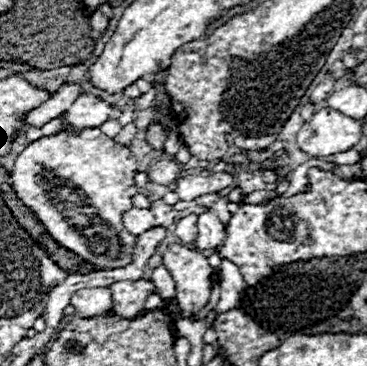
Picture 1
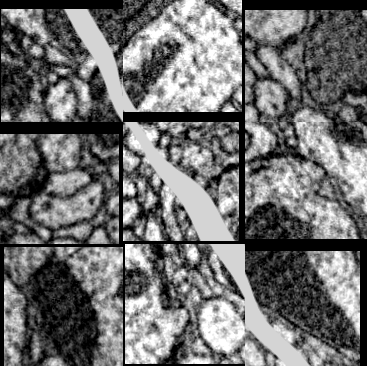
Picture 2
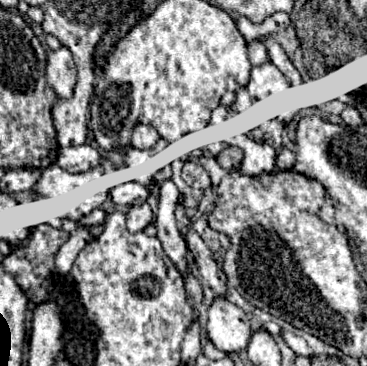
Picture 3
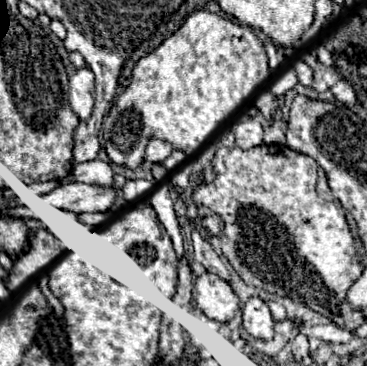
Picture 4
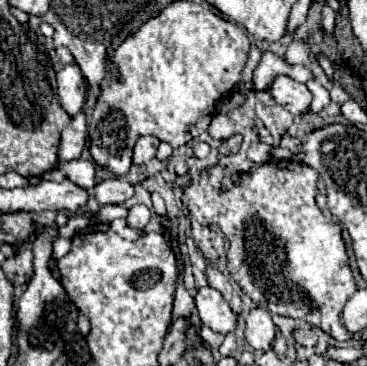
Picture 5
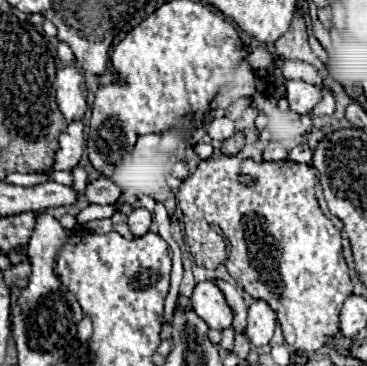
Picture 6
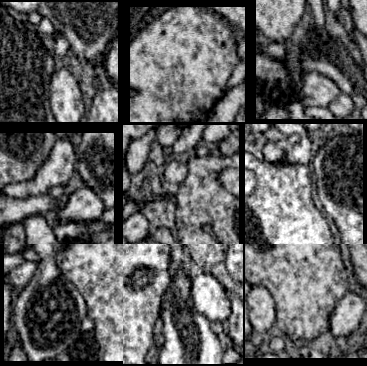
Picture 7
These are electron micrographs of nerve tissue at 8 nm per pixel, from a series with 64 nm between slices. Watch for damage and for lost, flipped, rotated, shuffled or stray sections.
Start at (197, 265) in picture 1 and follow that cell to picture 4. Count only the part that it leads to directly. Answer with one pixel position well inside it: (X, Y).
(79, 197)

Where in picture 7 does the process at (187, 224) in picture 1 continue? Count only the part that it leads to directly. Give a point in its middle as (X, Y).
(84, 205)

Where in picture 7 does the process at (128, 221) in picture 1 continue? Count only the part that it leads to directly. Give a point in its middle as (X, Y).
(138, 154)

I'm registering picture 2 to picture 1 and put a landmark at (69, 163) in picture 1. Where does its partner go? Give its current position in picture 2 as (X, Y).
(206, 56)

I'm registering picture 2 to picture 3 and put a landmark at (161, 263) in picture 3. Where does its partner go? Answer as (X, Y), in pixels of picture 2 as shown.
(150, 262)

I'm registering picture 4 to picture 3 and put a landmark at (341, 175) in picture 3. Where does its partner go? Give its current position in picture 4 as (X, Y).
(332, 152)

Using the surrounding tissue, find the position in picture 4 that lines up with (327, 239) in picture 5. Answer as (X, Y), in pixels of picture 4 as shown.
(331, 224)

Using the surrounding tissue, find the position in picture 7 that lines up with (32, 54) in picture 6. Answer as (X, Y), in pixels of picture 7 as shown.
(27, 55)

